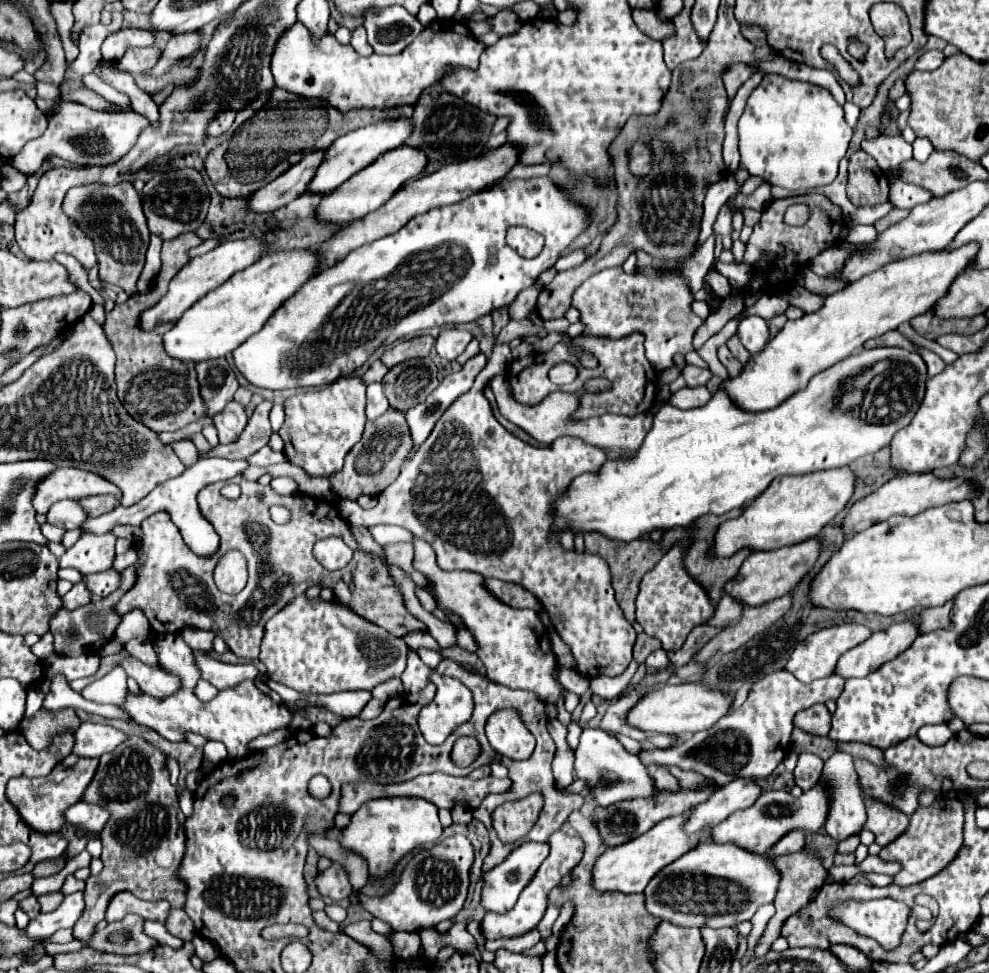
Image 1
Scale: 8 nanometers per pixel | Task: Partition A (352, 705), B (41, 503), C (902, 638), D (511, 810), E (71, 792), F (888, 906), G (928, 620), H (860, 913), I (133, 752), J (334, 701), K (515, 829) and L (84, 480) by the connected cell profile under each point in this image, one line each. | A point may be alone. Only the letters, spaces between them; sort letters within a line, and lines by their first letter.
A J
B L
C
D K
E
F H
G
I

